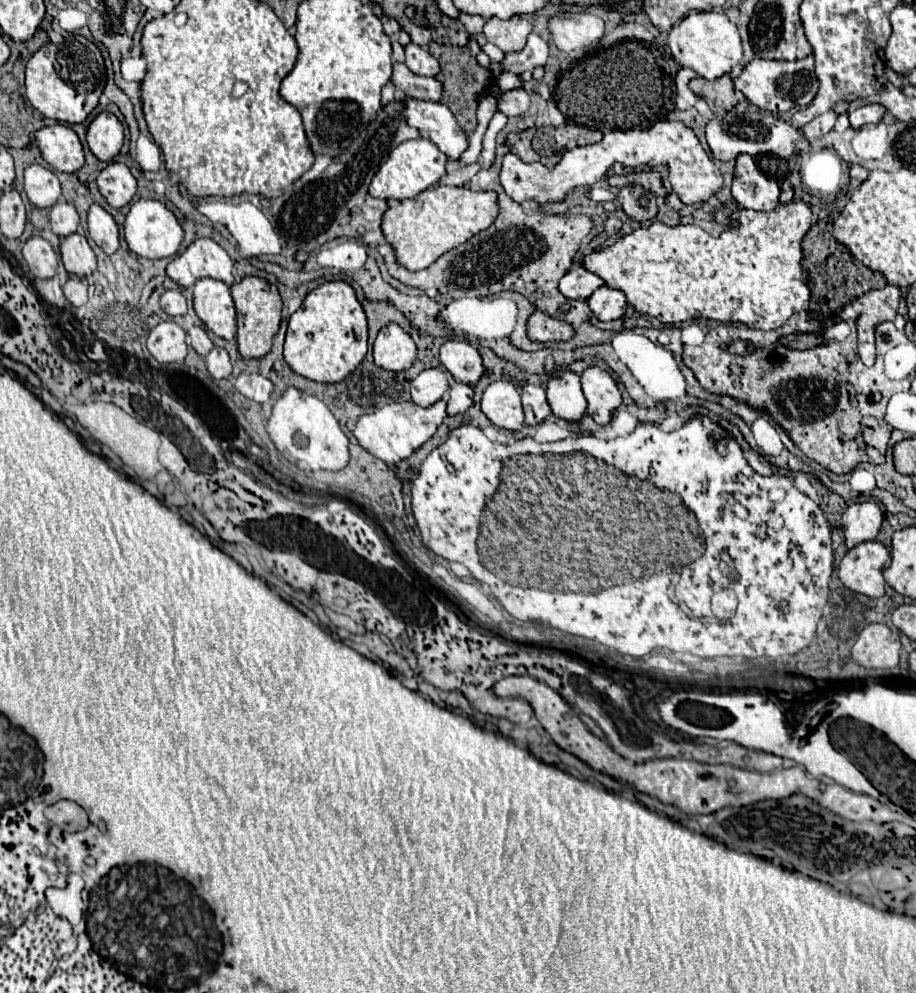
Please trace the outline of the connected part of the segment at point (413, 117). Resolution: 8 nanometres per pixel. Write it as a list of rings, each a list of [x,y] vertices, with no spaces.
[[[406,99],[406,121],[416,127],[422,135],[428,133],[430,141],[444,153],[448,159],[460,159],[468,149],[468,135],[458,127],[454,115],[444,103],[432,101],[414,101]]]

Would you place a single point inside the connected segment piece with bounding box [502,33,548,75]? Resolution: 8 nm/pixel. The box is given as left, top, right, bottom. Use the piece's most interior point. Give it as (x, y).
(535, 53)

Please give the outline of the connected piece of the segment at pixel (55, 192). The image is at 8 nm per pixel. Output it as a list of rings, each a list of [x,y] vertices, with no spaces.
[[[32,163],[24,171],[24,191],[32,205],[46,209],[60,199],[60,181],[52,169]]]

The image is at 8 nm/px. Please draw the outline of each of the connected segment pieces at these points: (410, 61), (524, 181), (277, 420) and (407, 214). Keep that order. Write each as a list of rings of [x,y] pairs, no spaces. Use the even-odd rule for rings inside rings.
[[[416,43],[406,45],[406,67],[416,75],[428,75],[428,77],[434,77],[440,71],[438,61]]]
[[[658,121],[658,125],[652,125],[646,131],[610,131],[608,135],[604,135],[600,143],[566,151],[562,155],[562,161],[552,171],[548,171],[542,163],[522,163],[514,153],[506,153],[500,171],[500,181],[506,195],[518,203],[530,199],[546,203],[562,199],[574,187],[594,185],[606,175],[606,171],[614,163],[622,163],[624,167],[666,163],[670,167],[670,185],[674,193],[680,197],[680,201],[686,205],[708,201],[710,195],[716,193],[718,187],[723,185],[723,176],[698,143],[694,131],[686,129],[682,123],[676,121]]]
[[[288,387],[276,401],[266,423],[266,431],[276,449],[290,461],[294,459],[296,465],[302,469],[310,467],[338,471],[344,469],[348,463],[348,437],[342,433],[332,411],[318,397],[308,395],[296,387]]]
[[[432,187],[412,199],[390,207],[382,219],[382,231],[392,243],[400,265],[410,271],[430,267],[446,251],[466,243],[476,233],[488,229],[498,217],[498,195],[494,191],[472,191],[468,187]]]

